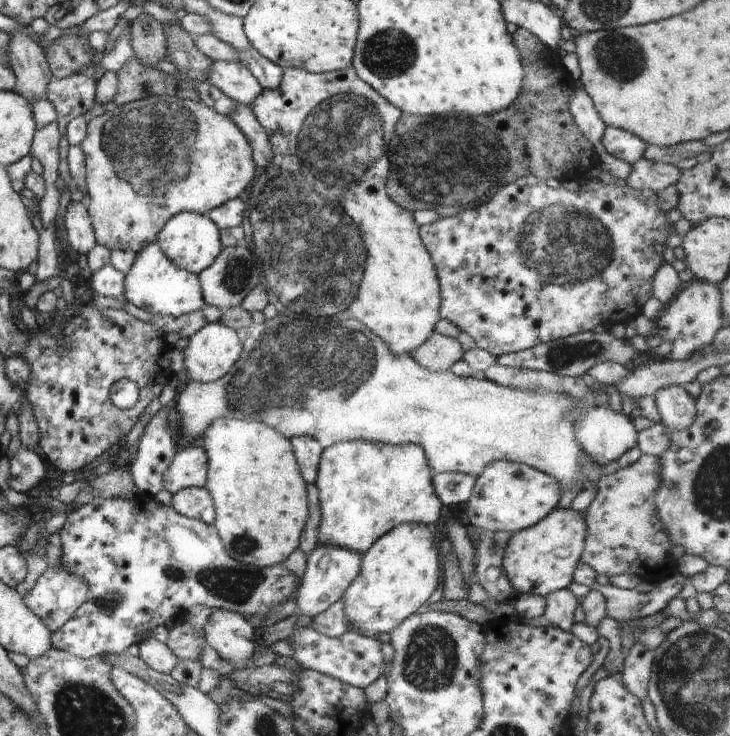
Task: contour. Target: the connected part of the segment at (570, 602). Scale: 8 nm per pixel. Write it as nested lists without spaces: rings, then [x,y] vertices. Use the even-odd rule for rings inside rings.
[[[562,589],[546,596],[545,618],[563,631],[570,631],[574,622],[574,610],[580,600],[568,589]]]

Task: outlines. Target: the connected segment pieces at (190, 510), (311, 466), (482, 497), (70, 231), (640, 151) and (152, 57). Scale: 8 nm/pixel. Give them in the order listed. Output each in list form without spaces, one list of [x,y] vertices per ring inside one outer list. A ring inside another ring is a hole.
[[[205,487],[183,488],[173,494],[172,506],[181,515],[212,525],[215,521],[215,506]]]
[[[306,434],[303,437],[291,438],[289,441],[293,446],[302,478],[308,485],[314,485],[323,448],[315,438],[310,438]]]
[[[494,461],[477,476],[467,500],[466,516],[482,532],[515,532],[530,528],[558,507],[561,486],[548,473],[514,461]]]
[[[69,202],[65,215],[68,242],[77,254],[86,256],[97,245],[86,203]]]
[[[611,126],[606,127],[602,135],[602,144],[612,156],[631,165],[645,156],[647,147],[647,144],[635,134]]]
[[[144,10],[130,22],[131,47],[135,52],[136,60],[149,67],[167,58],[166,37],[162,23]]]

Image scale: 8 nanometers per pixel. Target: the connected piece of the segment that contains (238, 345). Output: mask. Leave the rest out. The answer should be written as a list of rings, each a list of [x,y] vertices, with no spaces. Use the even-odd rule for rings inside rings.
[[[220,321],[206,323],[195,335],[188,339],[188,345],[183,350],[187,381],[209,383],[222,378],[240,358],[243,343],[243,333],[239,333]]]

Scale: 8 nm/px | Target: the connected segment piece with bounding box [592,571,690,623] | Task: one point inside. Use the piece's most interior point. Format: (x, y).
(623, 605)

